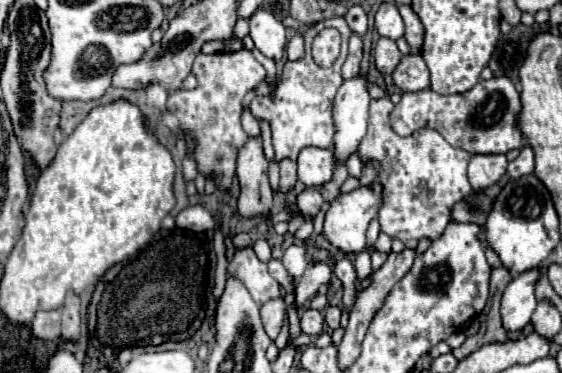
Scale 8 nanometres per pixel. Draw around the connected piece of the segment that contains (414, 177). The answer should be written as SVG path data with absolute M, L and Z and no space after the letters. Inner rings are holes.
M388 96L370 102L368 134L360 144L362 162L376 158L382 162L378 180L386 188L384 206L378 212L380 230L390 238L398 238L406 248L416 248L422 238L436 240L450 222L450 204L472 192L466 176L470 154L450 146L436 130L420 128L410 136L398 136L390 128L390 112L394 104Z

